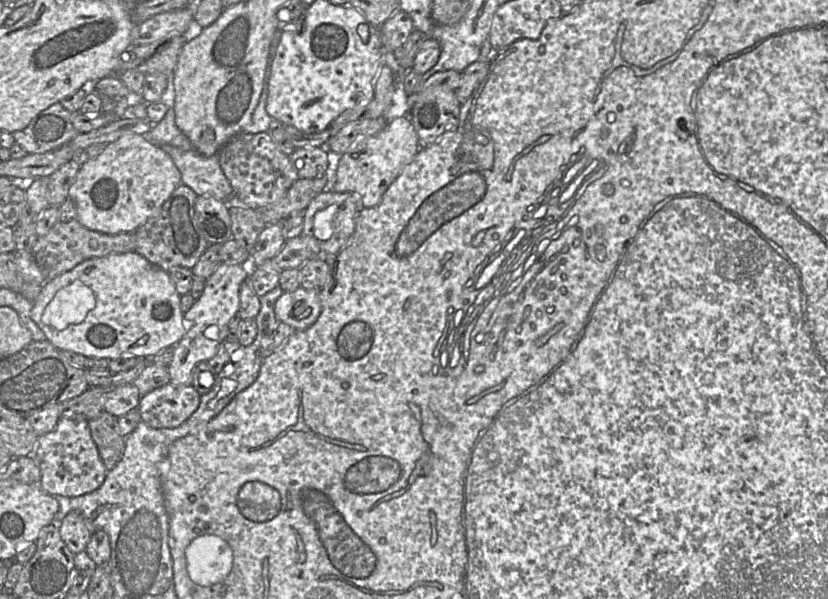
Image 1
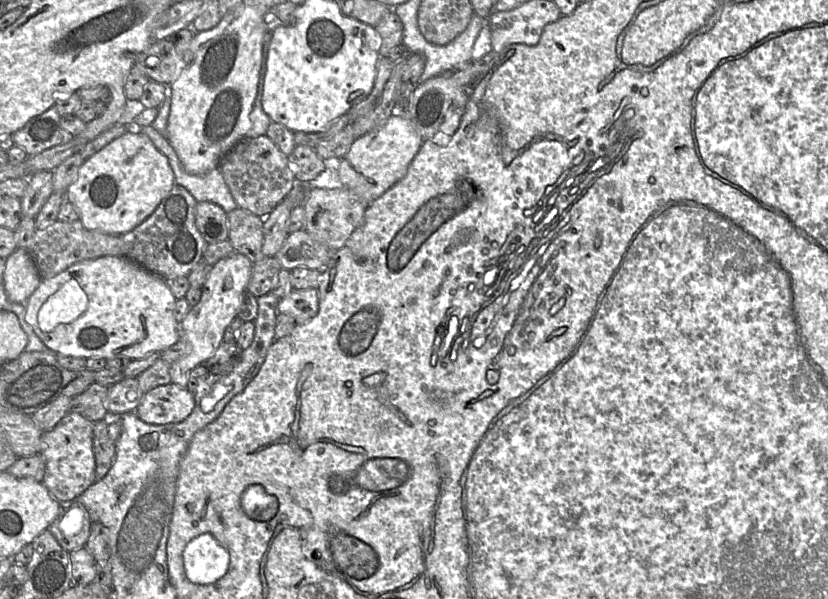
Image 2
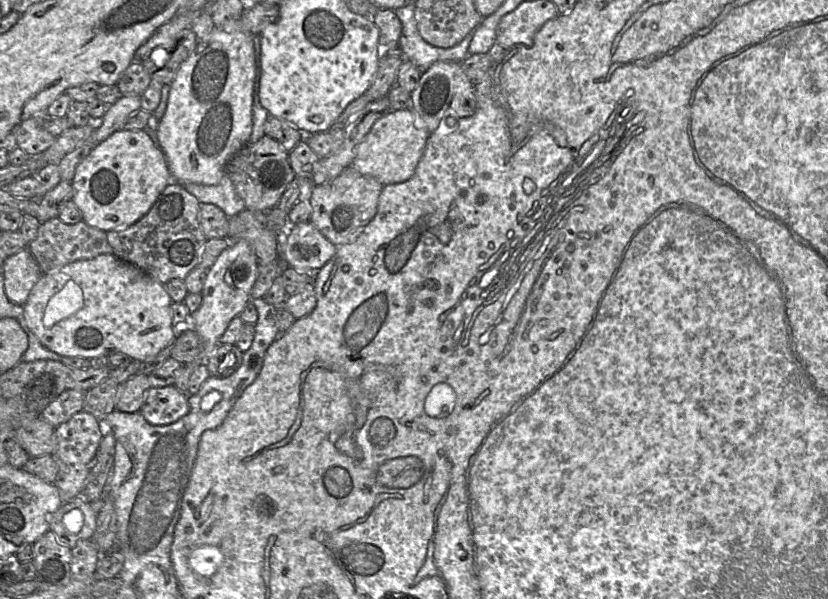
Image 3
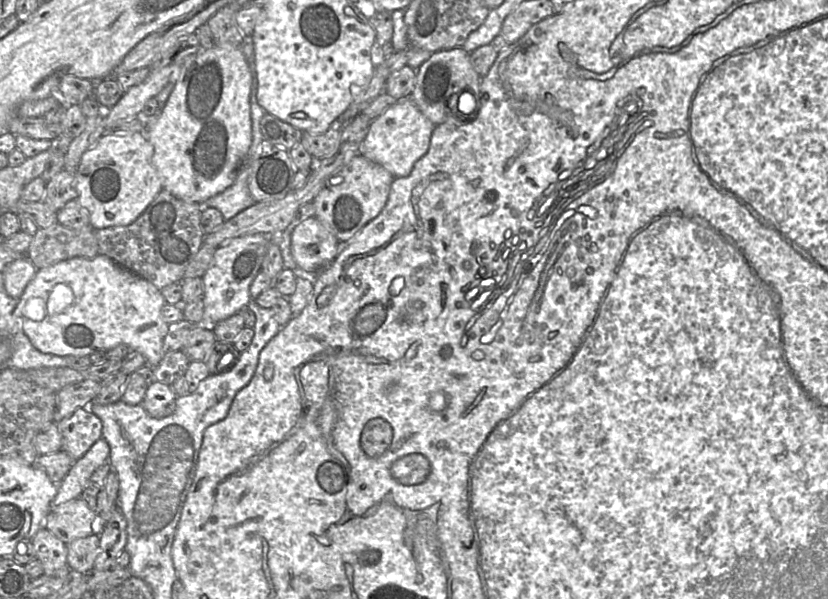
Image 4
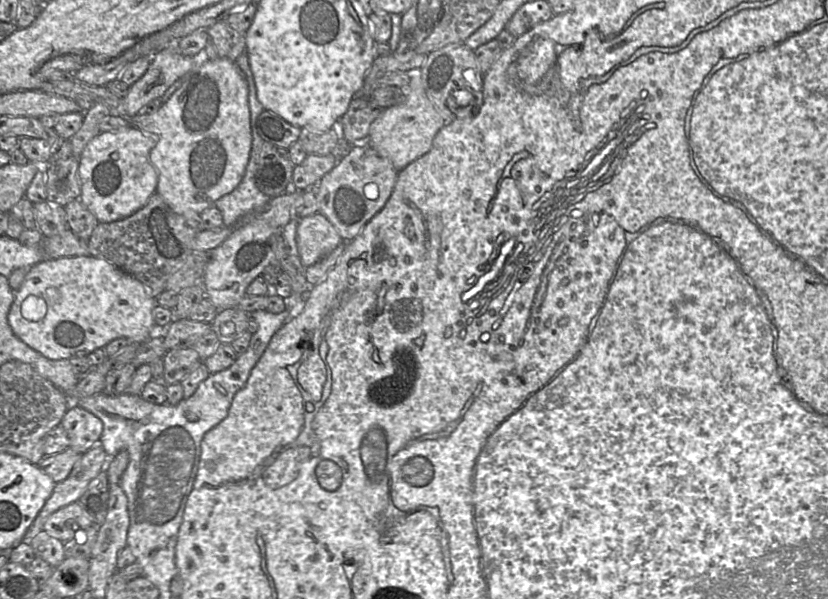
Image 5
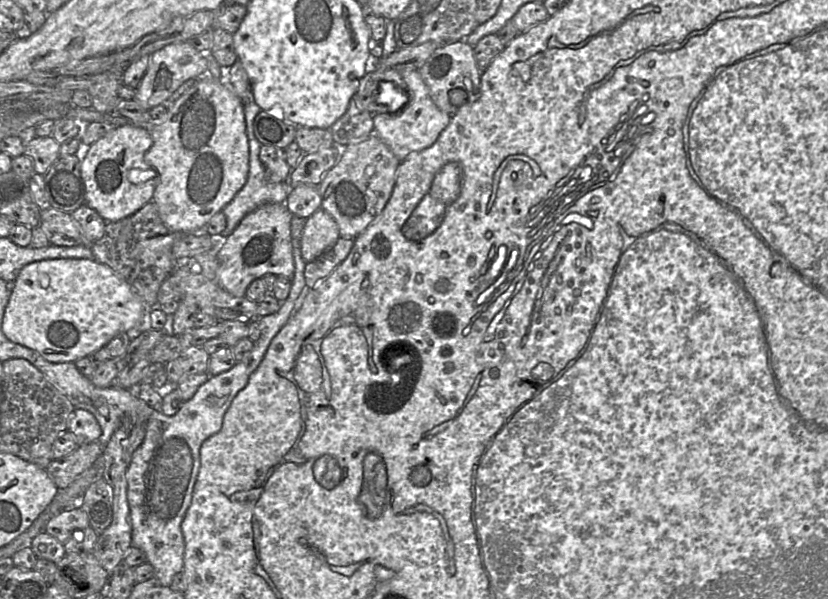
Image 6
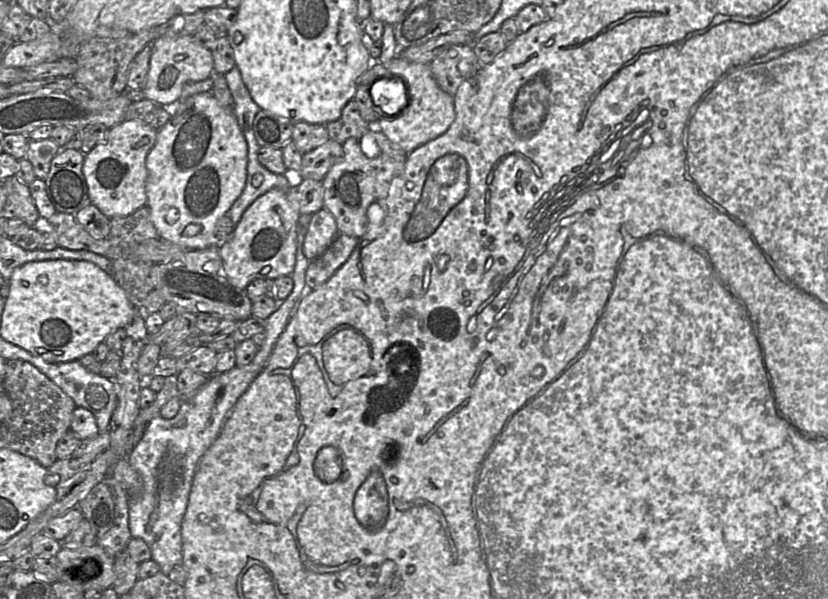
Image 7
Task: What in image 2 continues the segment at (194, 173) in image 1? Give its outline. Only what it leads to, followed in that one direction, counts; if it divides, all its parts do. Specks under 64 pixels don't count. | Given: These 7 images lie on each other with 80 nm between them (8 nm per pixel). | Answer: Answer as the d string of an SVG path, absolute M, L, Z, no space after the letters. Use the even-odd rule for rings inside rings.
M151 125L142 127L142 131L150 138L155 147L167 157L175 175L175 182L186 188L197 202L213 202L221 206L226 213L238 207L220 168L214 168L205 174L191 174L184 169L166 137Z

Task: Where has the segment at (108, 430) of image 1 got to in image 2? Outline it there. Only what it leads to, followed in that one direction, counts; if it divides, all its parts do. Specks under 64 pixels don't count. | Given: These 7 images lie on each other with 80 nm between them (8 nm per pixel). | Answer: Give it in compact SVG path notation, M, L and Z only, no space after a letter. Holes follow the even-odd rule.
M104 419L93 422L93 452L95 457L95 478L101 480L111 468L116 456L116 443L108 433Z

